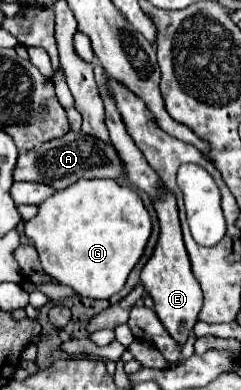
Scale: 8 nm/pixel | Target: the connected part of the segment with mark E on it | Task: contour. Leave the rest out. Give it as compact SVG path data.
M166 191L164 199L154 201L154 207L156 207L158 221L160 221L160 237L158 237L154 255L142 269L140 279L154 301L154 311L158 315L158 319L162 321L166 331L172 335L172 339L176 339L176 343L184 345L198 321L198 313L202 307L202 291L200 291L200 285L196 283L196 277L192 275L192 269L190 269L190 259L188 259L186 247L182 241L174 193Z

